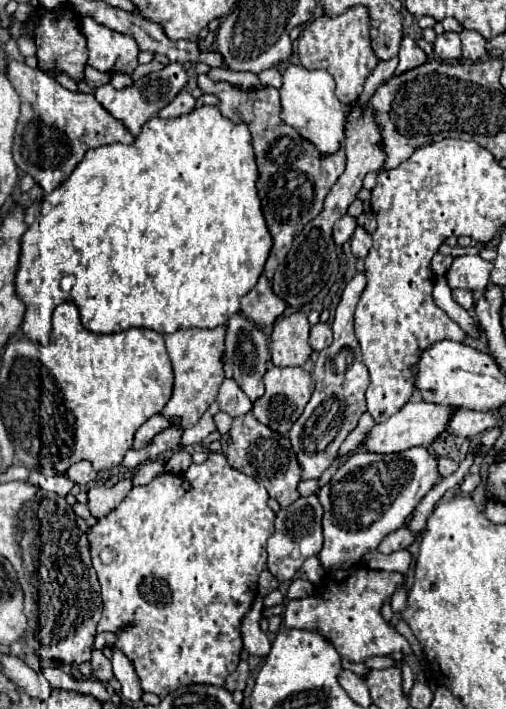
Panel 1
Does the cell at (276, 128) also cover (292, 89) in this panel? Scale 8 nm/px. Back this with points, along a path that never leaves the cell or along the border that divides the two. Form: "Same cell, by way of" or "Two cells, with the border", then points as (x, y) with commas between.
Two cells, with the border (279, 89), (279, 96), (281, 97), (280, 117), (282, 121), (298, 131), (304, 139), (311, 141), (312, 145)

